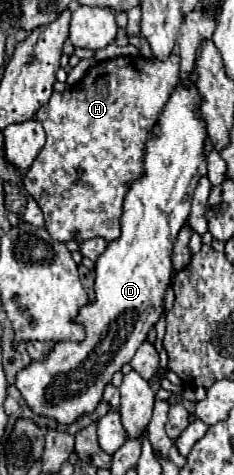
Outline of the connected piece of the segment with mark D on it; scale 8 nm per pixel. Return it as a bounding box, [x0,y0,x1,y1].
[16,71,206,425]

